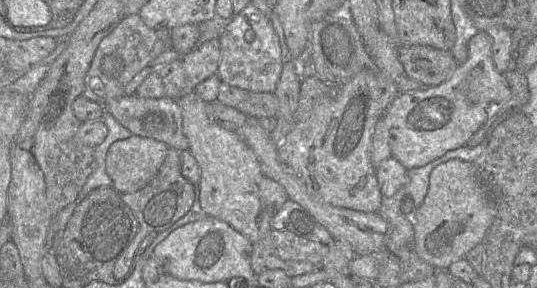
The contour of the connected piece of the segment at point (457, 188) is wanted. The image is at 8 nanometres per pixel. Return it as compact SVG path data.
M452 159L433 169L424 202L407 216L413 221L416 254L436 270L447 271L483 240L496 217L496 206L475 163Z

